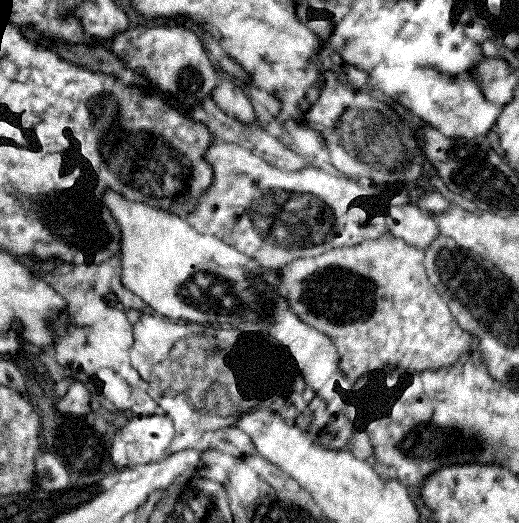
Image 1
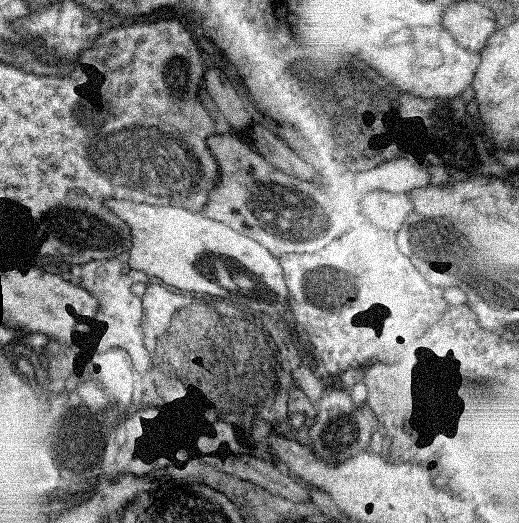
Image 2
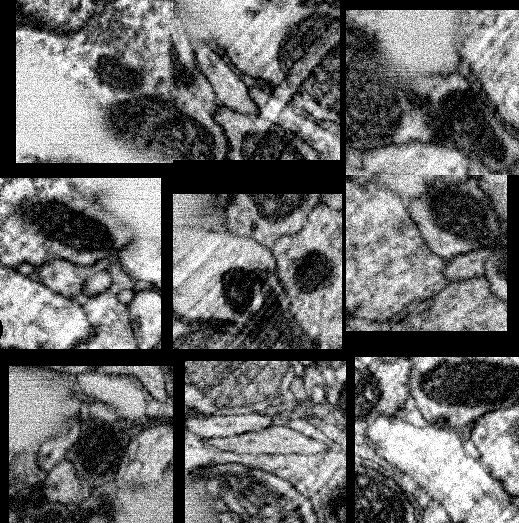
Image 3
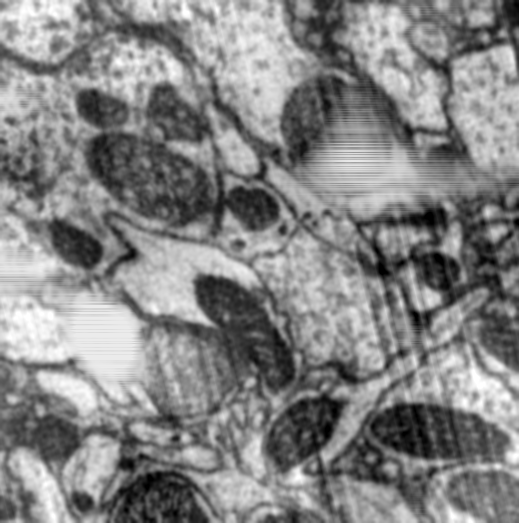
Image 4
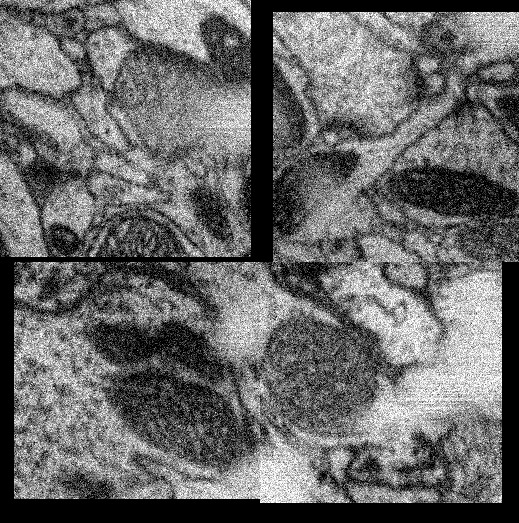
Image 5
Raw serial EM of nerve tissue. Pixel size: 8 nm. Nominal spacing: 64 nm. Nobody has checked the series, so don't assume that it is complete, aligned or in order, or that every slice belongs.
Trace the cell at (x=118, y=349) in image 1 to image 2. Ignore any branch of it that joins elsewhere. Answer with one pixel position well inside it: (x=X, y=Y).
(x=119, y=321)

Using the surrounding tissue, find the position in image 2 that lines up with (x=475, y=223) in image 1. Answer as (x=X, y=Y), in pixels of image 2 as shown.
(x=435, y=188)

